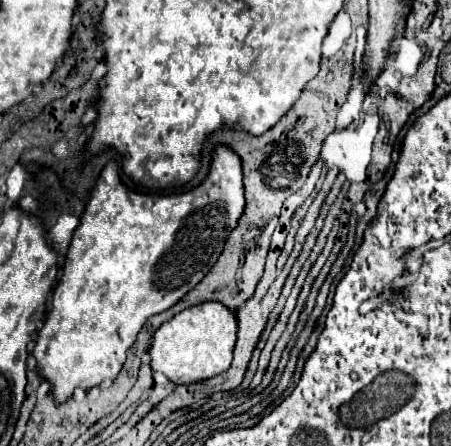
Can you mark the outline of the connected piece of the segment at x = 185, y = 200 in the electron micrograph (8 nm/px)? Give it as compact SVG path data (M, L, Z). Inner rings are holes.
M216 147L210 175L202 183L202 187L196 187L196 189L186 191L186 193L180 193L180 195L142 195L142 193L130 191L128 187L124 187L120 183L116 163L108 163L104 167L104 171L100 173L100 177L96 181L96 187L92 191L92 197L90 197L90 201L88 201L82 217L80 217L80 225L78 225L78 229L72 235L72 241L70 241L70 247L68 247L68 253L66 253L66 261L62 265L62 277L60 277L60 281L58 281L54 293L52 293L52 309L48 311L48 319L44 321L44 327L38 331L38 339L36 339L36 345L32 349L32 355L36 357L36 363L38 363L38 373L40 373L42 379L46 379L50 383L50 395L54 397L54 403L56 405L66 403L74 395L74 389L76 387L88 391L92 387L98 387L104 381L114 381L118 377L118 373L120 373L120 369L124 365L124 359L126 359L126 351L136 341L136 335L138 335L140 327L146 323L148 317L170 309L194 285L200 283L200 279L210 271L210 267L220 257L222 247L226 243L226 237L236 227L236 221L240 219L240 213L242 211L244 211L244 185L242 185L240 157L236 157L236 153L232 153L230 149L224 149L224 147Z

